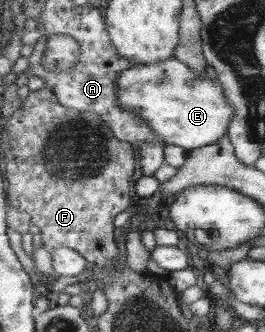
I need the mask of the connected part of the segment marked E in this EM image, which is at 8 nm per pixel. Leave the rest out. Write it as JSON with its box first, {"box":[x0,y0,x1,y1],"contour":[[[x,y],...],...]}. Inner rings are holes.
{"box":[115,57,234,152],"contour":[[[175,57],[123,70],[119,72],[115,86],[120,108],[135,112],[164,142],[181,146],[188,152],[218,142],[228,132],[234,114],[217,77],[198,76]]]}

